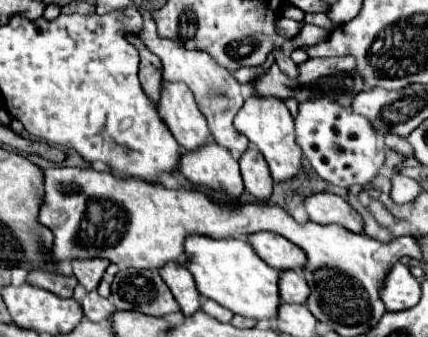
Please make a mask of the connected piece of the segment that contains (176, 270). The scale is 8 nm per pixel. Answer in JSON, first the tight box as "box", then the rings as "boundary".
{"box":[160,264,200,316],"boundary":[[[168,264],[168,268],[160,268],[160,276],[168,284],[184,316],[192,316],[200,310],[200,292],[196,290],[192,274],[182,264]]]}

